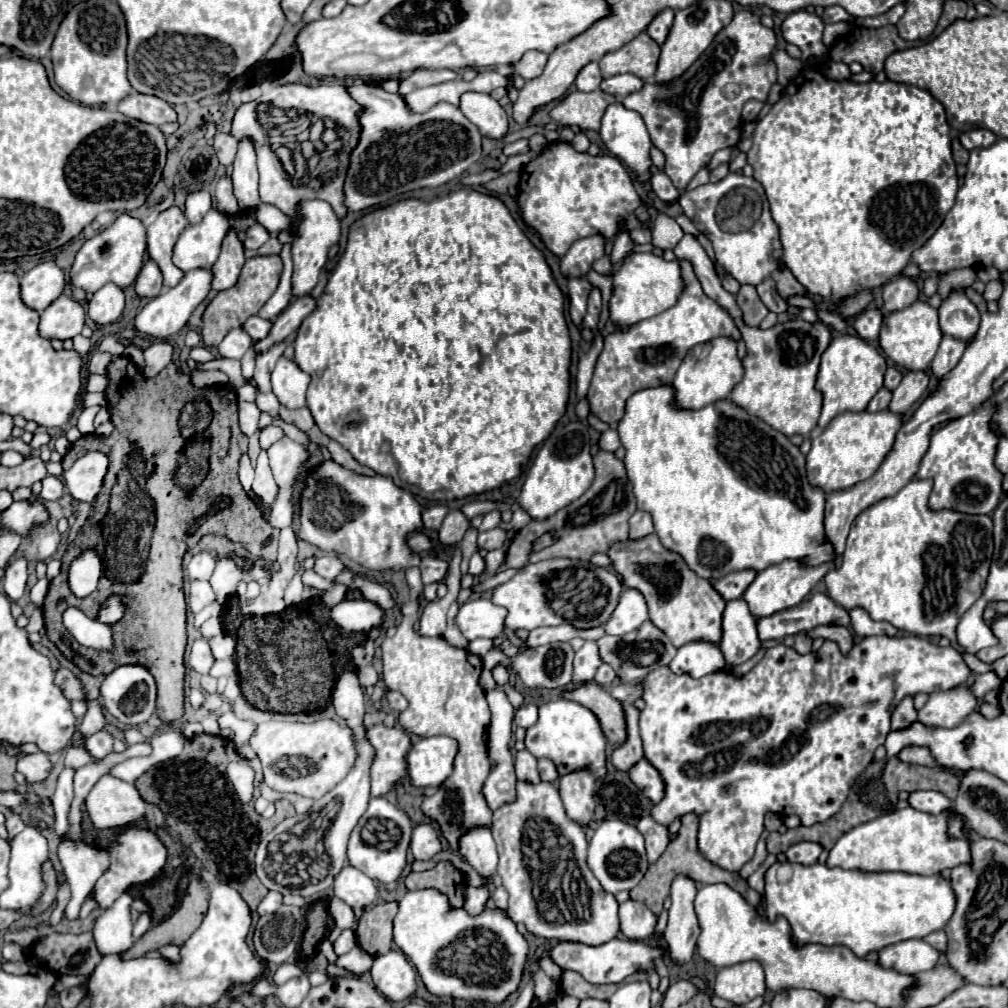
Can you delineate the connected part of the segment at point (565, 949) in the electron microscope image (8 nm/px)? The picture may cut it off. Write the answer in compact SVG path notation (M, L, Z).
M615 938L601 946L559 942L551 948L553 962L557 962L561 968L579 972L591 984L619 984L635 972L655 968L655 960L663 958L663 956L665 956L665 950L661 946L653 946L653 944L645 944L645 942L637 942L637 940L621 940L621 938Z

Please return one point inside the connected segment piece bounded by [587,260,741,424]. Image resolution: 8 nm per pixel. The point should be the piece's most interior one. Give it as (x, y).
(646, 355)

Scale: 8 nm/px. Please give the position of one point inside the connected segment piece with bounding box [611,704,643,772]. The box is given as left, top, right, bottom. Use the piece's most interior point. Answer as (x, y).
(630, 753)

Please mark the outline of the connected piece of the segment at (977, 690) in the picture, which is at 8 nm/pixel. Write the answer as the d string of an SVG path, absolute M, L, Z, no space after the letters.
M991 670L991 672L985 672L985 674L979 674L979 676L977 676L977 680L975 680L975 684L973 684L973 694L975 694L977 698L983 698L987 692L997 690L999 686L1001 686L1001 682L999 682L997 674Z

